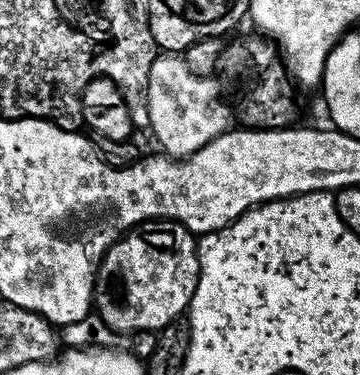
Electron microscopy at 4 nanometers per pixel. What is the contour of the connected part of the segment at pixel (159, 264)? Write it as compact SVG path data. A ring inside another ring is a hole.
M159 218L143 222L130 229L102 256L98 273L94 275L92 308L110 328L118 332L149 332L173 325L187 311L198 281L198 254L196 236L189 228L172 220Z

